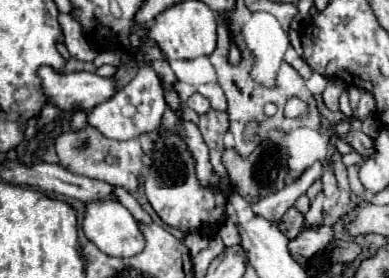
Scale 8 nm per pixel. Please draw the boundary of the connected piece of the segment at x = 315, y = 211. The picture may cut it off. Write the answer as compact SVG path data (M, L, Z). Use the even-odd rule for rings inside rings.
M319 192L311 202L309 211L304 215L304 227L311 229L319 225L323 218L323 205L330 203L322 192ZM325 203L325 204L324 204Z

